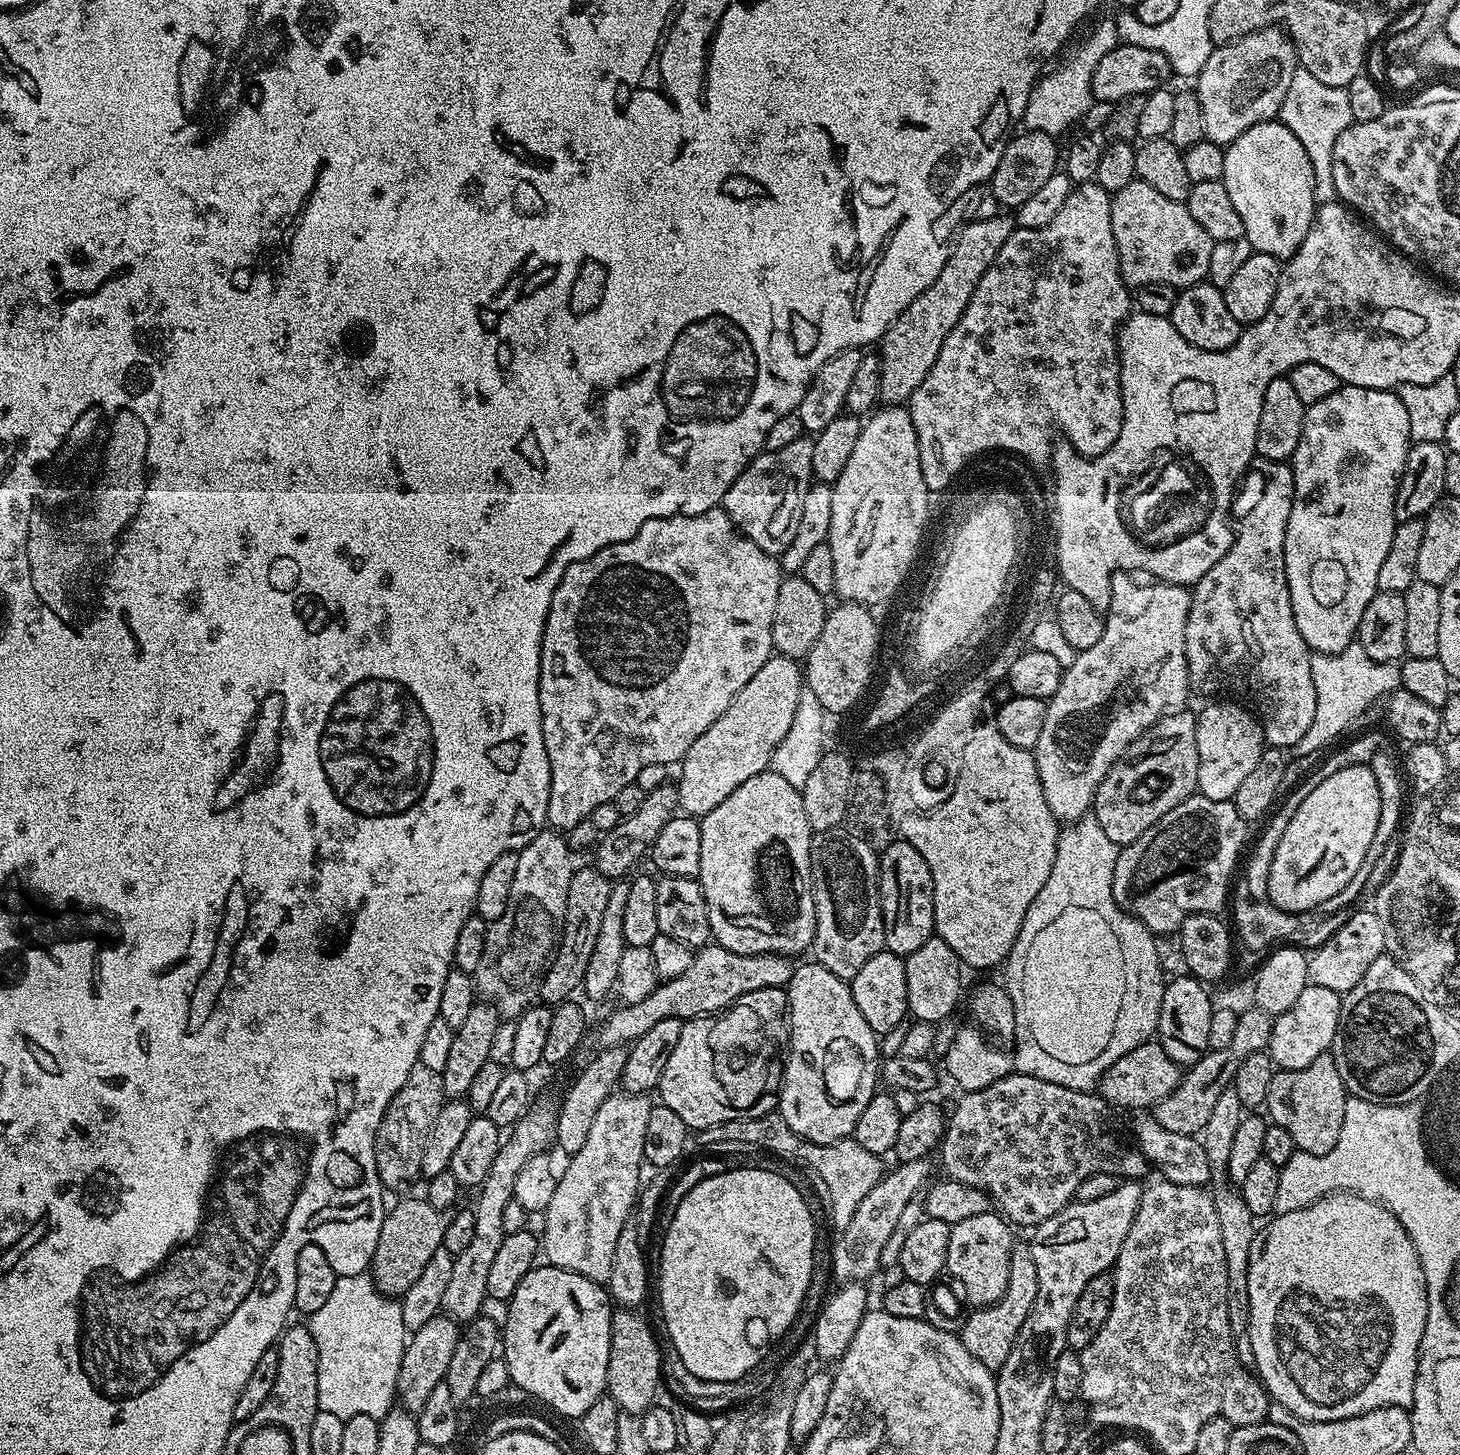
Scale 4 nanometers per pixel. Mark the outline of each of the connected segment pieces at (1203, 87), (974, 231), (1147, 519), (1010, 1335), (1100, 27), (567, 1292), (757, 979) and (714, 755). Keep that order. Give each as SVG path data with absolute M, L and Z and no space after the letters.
M1279 27L1263 28L1229 44L1213 47L1210 58L1206 58L1206 66L1202 66L1194 80L1194 95L1201 104L1205 137L1227 146L1238 134L1250 130L1250 126L1276 120L1297 67L1292 38Z
M997 214L988 220L976 218L973 221L973 224L965 223L955 237L952 253L946 258L946 266L942 266L942 274L938 274L936 281L922 294L918 294L918 298L914 298L914 302L910 302L910 306L906 306L906 310L902 310L902 314L885 330L879 341L880 390L878 396L885 405L907 405L914 390L918 390L918 386L922 386L922 378L926 378L926 374L930 374L930 366L934 366L934 358L938 358L938 350L942 350L942 342L946 342L946 334L950 334L950 330L954 330L958 318L962 318L966 306L970 306L970 298L974 294L978 282L982 282L982 274L986 274L986 270L990 270L994 258L998 258L998 250L1002 250L1002 242L1006 242L1006 238L1010 238L1010 234L1014 230L1013 217L1008 214Z
M1177 445L1172 446L1172 454L1168 454L1168 460L1166 462L1148 462L1148 468L1146 468L1146 472L1136 472L1136 480L1132 480L1132 475L1130 475L1130 482L1128 482L1128 486L1126 486L1126 490L1130 490L1130 492L1134 492L1134 494L1124 494L1124 498L1118 498L1118 512L1122 510L1124 514L1128 514L1128 516L1124 516L1122 518L1122 530L1126 528L1126 532L1128 532L1128 536L1132 538L1130 542L1136 542L1134 546L1144 546L1144 544L1148 544L1152 550L1164 550L1166 546L1179 546L1181 543L1184 543L1184 539L1191 539L1191 536L1197 536L1203 528L1207 527L1210 523L1210 517L1213 515L1219 515L1225 511L1226 504L1225 501L1219 501L1215 495L1215 485L1210 483L1208 477L1206 477L1206 469L1203 466L1198 466L1196 462L1184 450L1179 449Z
M1013 1247L1010 1258L1010 1282L1006 1282L1006 1294L998 1298L998 1302L988 1304L984 1308L969 1311L968 1317L963 1317L959 1330L959 1338L962 1346L970 1350L982 1366L989 1368L992 1373L997 1373L1006 1362L1014 1346L1014 1338L1018 1338L1018 1330L1022 1330L1022 1322L1032 1313L1034 1298L1038 1298L1038 1266L1034 1266L1031 1247Z
M1115 19L1100 20L1096 26L1089 30L1088 37L1072 52L1072 57L1061 68L1045 71L1032 88L1030 98L1026 102L1026 110L1022 117L1022 124L1029 132L1041 132L1047 136L1057 138L1067 128L1072 128L1088 111L1094 107L1092 99L1092 83L1094 82L1094 69L1098 62L1110 54L1110 50L1122 43L1118 34Z
M534 1266L528 1271L526 1278L518 1282L518 1290L514 1290L511 1300L507 1301L508 1321L502 1324L502 1358L515 1387L529 1392L534 1399L549 1404L564 1416L579 1418L606 1392L614 1304L603 1283L561 1268L540 1267Z
M709 942L693 955L690 967L678 978L657 983L656 988L642 998L642 1002L616 1006L604 1020L596 1040L601 1049L619 1045L620 1040L631 1042L642 1038L646 1030L651 1030L662 1018L693 1020L699 1016L711 1016L731 1008L746 994L754 990L784 988L792 977L793 961L786 956L770 954L734 954L721 944Z
M773 654L762 670L738 690L734 702L726 706L726 714L690 746L679 765L681 813L703 818L714 806L726 802L742 782L754 778L754 774L769 771L774 750L794 722L801 687L801 665L788 656Z

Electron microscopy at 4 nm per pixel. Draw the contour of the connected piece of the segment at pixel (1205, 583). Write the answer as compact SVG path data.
M1257 459L1254 464L1254 472L1264 479L1264 485L1260 488L1260 497L1248 508L1248 513L1237 523L1234 528L1232 545L1226 550L1222 562L1202 574L1202 578L1191 589L1192 601L1190 602L1190 614L1186 618L1186 662L1188 663L1188 687L1193 693L1201 692L1204 698L1231 698L1247 706L1253 713L1258 714L1260 729L1264 732L1264 739L1271 747L1285 750L1295 749L1297 742L1302 739L1302 734L1310 730L1310 722L1314 722L1314 710L1316 709L1316 695L1314 694L1314 677L1310 674L1310 662L1313 653L1307 642L1298 634L1298 626L1294 622L1294 610L1290 606L1290 590L1286 582L1286 562L1284 561L1284 543L1286 542L1286 522L1290 518L1292 500L1294 494L1294 474L1291 463L1282 460Z

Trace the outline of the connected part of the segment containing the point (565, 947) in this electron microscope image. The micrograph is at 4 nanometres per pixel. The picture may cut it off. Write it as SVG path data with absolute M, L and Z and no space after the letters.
M595 866L577 867L570 878L570 890L566 894L566 918L564 931L560 934L560 943L544 970L544 978L540 982L539 999L545 1005L555 1006L564 1003L584 983L586 965L590 963L590 954L594 950L594 941L598 938L598 929L602 923L602 914L610 902L610 881Z

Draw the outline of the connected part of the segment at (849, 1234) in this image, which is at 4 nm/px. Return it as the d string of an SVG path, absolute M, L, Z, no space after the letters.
M925 1158L897 1163L897 1168L881 1176L874 1190L870 1190L870 1194L866 1194L866 1198L858 1202L858 1210L854 1210L850 1226L842 1230L841 1236L844 1237L832 1248L832 1272L840 1279L841 1285L868 1282L871 1281L871 1276L873 1279L877 1275L882 1266L882 1249L885 1248L894 1226L898 1226L898 1217L902 1210L906 1210L911 1200L917 1199L916 1191L925 1187L924 1182L932 1172L932 1162Z

